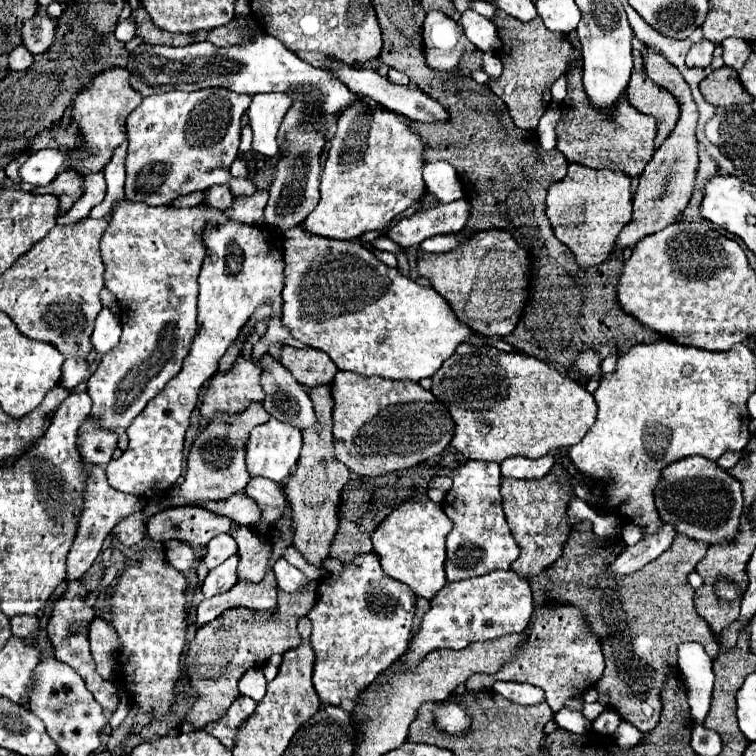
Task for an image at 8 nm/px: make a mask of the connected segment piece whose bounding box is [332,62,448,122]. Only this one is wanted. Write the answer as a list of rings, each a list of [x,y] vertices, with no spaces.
[[[332,62],[332,74],[340,82],[344,82],[354,94],[376,100],[384,108],[394,110],[396,114],[402,114],[402,116],[406,116],[414,122],[442,122],[442,120],[448,120],[448,112],[444,110],[444,106],[440,106],[440,102],[436,102],[434,98],[430,98],[428,94],[424,94],[418,88],[406,88],[406,86],[390,84],[388,78],[380,76],[374,70],[364,70],[364,68],[354,68],[354,66],[348,66],[348,64],[342,64],[342,62]]]

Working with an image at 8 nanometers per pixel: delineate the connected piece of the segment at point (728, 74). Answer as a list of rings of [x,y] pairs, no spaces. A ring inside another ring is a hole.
[[[722,66],[704,78],[700,84],[704,98],[714,106],[732,106],[732,104],[750,104],[752,96],[744,90],[738,72]]]

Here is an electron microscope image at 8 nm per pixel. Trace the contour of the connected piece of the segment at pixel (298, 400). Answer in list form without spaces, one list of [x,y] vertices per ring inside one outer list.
[[[268,354],[262,356],[262,388],[266,392],[264,410],[280,422],[292,424],[298,430],[318,426],[314,416],[312,402],[306,390],[294,380],[294,376],[274,358]]]

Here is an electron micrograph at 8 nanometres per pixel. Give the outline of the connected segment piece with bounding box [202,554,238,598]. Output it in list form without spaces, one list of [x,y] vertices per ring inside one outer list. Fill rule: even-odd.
[[[238,554],[230,556],[226,562],[222,562],[220,566],[212,568],[204,580],[204,586],[202,586],[202,594],[206,598],[212,598],[216,594],[222,594],[222,592],[228,592],[234,582],[238,580],[236,576],[236,568],[238,568]]]

